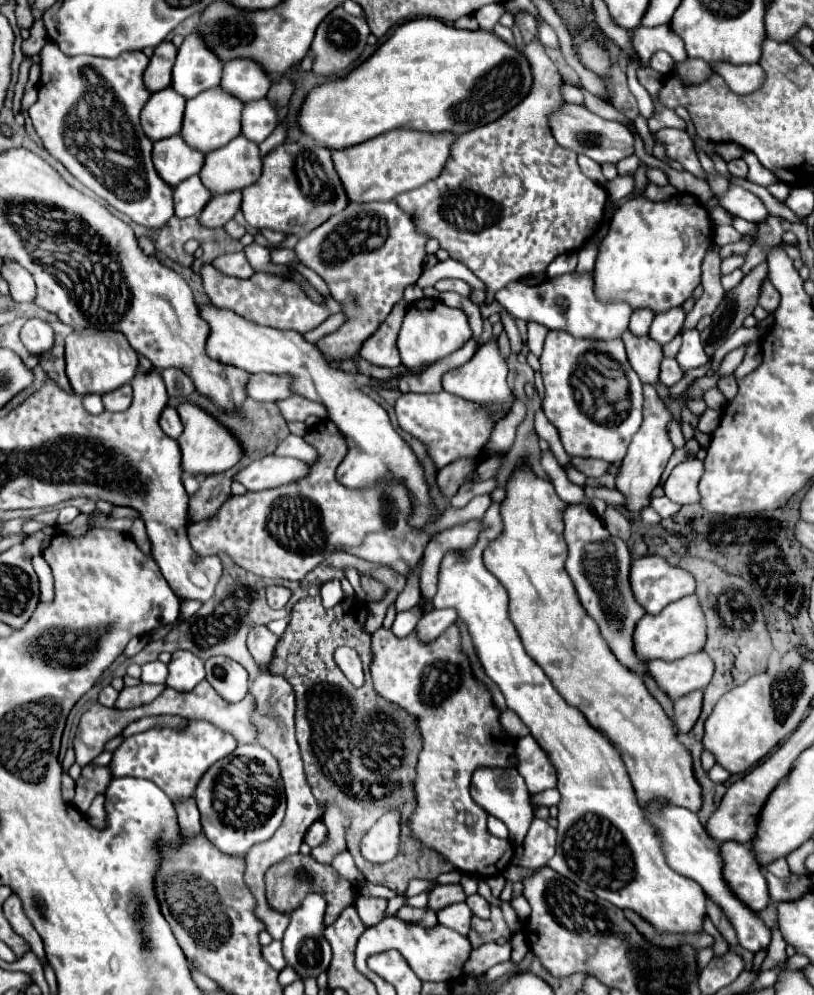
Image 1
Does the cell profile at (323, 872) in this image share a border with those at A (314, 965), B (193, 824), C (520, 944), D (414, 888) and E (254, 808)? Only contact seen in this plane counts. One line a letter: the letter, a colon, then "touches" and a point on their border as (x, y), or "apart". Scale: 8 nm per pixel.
A: touches (307, 896)
B: apart
C: apart
D: apart
E: apart

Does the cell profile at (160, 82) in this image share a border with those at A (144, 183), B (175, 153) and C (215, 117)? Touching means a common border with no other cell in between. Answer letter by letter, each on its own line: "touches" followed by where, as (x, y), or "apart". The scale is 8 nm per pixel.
A: touches (143, 80)
B: apart
C: apart

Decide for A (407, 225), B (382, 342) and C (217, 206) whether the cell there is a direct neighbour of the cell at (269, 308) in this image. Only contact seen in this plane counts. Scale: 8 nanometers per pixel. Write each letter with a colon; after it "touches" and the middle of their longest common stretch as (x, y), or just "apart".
A: touches (338, 302)
B: apart
C: apart

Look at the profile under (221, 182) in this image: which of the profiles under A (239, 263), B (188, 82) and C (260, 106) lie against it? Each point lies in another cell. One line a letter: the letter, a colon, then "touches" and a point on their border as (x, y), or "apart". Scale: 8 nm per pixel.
A: apart
B: apart
C: touches (248, 139)

